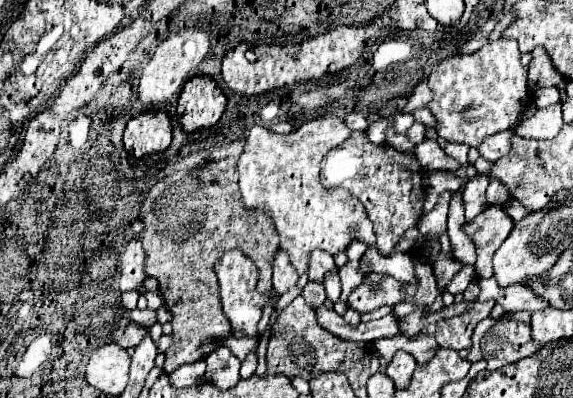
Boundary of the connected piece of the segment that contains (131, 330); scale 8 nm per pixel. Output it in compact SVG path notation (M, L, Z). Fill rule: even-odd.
M128 324L128 328L124 330L124 336L118 340L118 344L128 350L128 348L134 348L136 344L140 344L142 340L142 328L136 326L136 324Z

